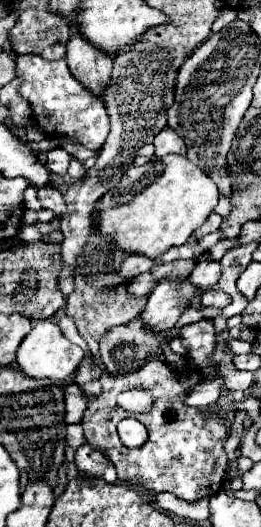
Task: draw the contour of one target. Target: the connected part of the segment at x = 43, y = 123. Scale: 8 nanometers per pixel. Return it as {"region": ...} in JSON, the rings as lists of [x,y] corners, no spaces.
{"region":[[[19,55],[17,57],[17,75],[23,77],[21,95],[31,103],[35,125],[47,135],[67,135],[79,139],[79,143],[91,151],[99,151],[109,133],[107,109],[97,95],[79,83],[65,59],[47,61],[39,55]]]}

